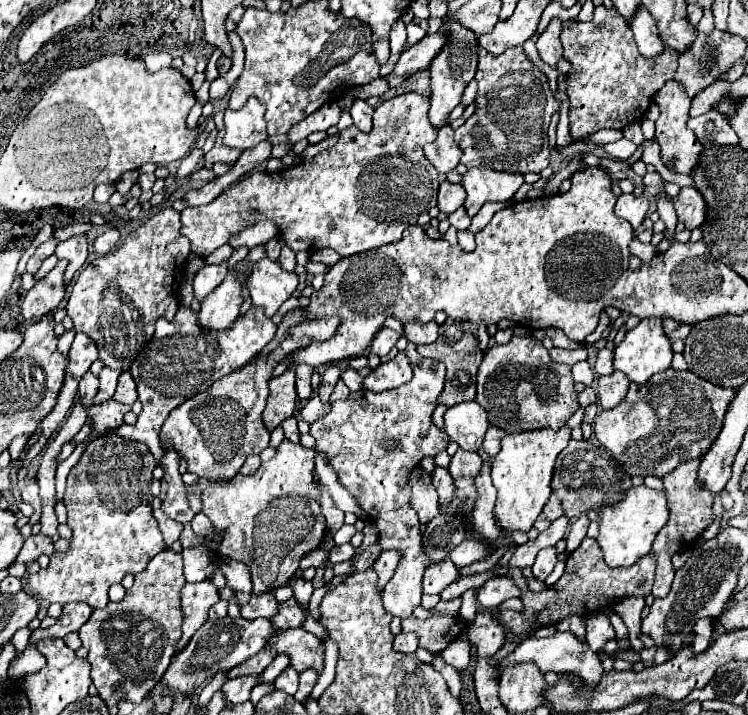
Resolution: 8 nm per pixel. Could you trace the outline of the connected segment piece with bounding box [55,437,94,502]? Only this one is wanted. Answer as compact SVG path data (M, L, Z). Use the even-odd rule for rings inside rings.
M87 437L82 444L78 444L76 446L76 450L72 452L72 456L68 458L68 460L64 460L58 464L56 469L56 500L58 502L62 502L62 498L64 498L65 490L66 490L66 482L68 477L68 472L72 469L72 466L80 460L80 456L82 456L82 452L86 450L87 445L94 439Z

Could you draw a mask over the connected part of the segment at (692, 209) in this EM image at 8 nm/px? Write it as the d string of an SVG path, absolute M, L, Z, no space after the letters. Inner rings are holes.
M682 188L680 196L674 198L674 206L676 206L678 218L686 224L688 230L694 230L704 224L708 206L704 196L696 188Z

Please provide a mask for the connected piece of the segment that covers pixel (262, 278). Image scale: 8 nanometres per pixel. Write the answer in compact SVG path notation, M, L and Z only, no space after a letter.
M270 258L258 260L248 278L252 304L264 306L268 318L272 318L278 312L278 308L294 294L296 286L298 276L294 272L282 270L280 264L272 262Z

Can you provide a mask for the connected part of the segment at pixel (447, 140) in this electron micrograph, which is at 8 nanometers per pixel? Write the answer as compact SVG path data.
M444 126L442 130L438 130L436 142L426 144L424 146L424 154L436 166L436 170L442 172L442 174L446 174L452 168L456 168L458 162L460 162L462 150L454 142L454 130L450 126Z

